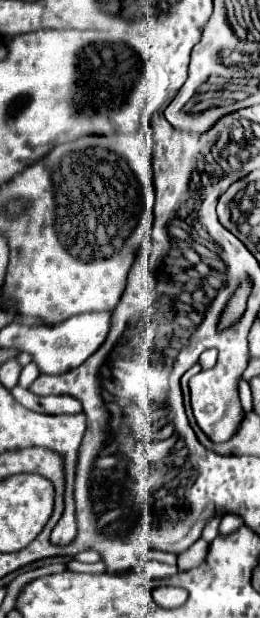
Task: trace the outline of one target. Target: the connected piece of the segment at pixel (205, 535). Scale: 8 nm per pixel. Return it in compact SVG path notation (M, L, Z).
M214 517L209 520L203 529L201 537L211 543L218 536L220 522L221 517Z

